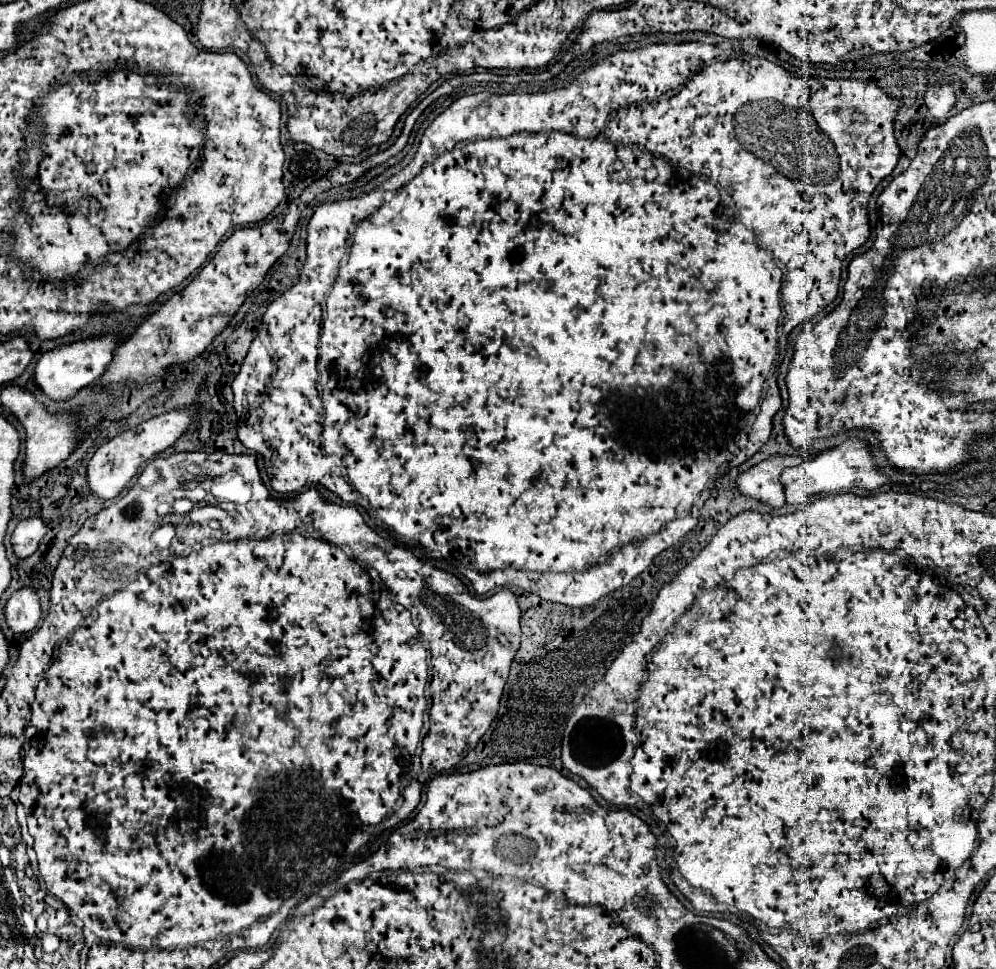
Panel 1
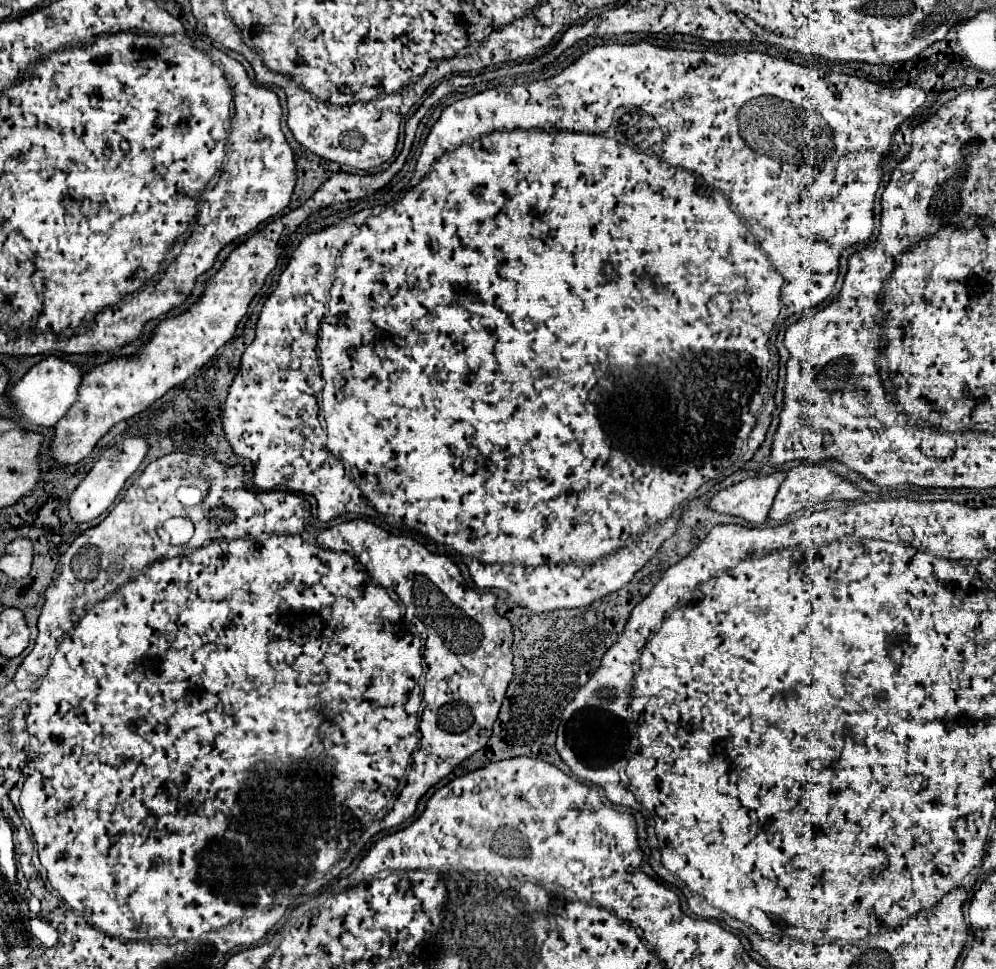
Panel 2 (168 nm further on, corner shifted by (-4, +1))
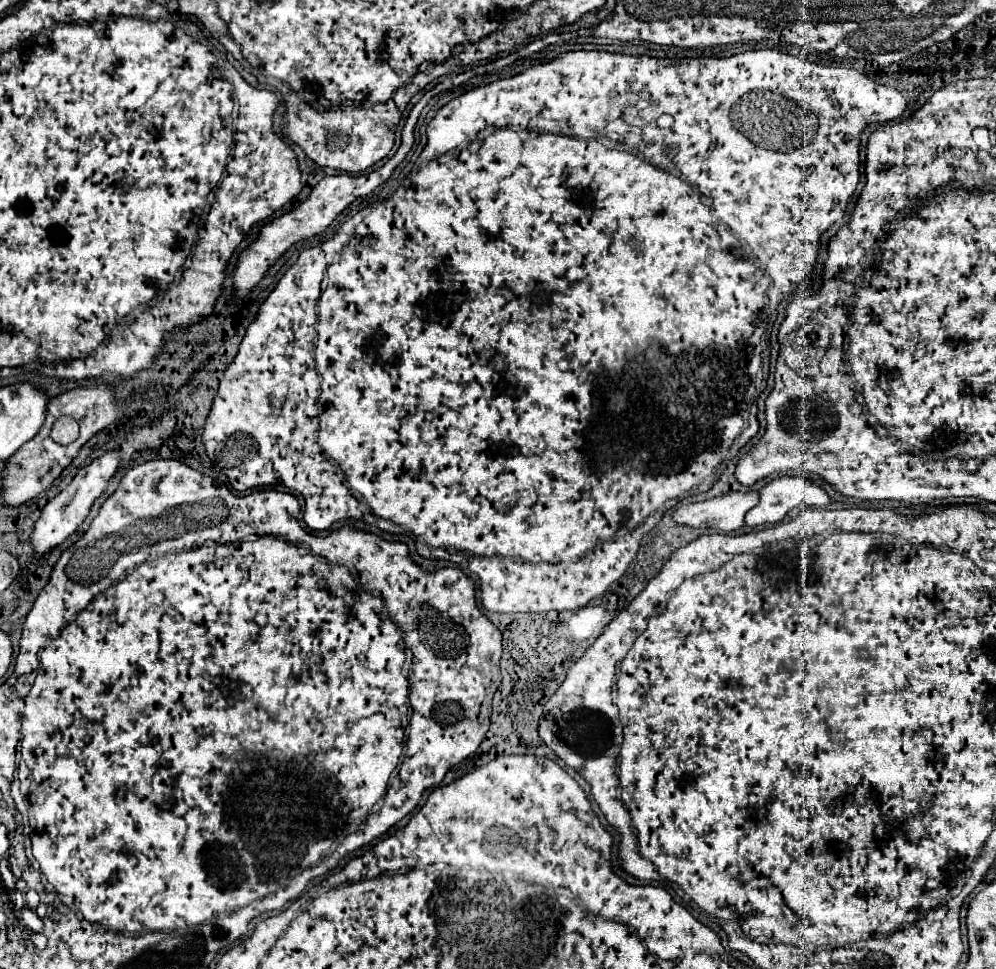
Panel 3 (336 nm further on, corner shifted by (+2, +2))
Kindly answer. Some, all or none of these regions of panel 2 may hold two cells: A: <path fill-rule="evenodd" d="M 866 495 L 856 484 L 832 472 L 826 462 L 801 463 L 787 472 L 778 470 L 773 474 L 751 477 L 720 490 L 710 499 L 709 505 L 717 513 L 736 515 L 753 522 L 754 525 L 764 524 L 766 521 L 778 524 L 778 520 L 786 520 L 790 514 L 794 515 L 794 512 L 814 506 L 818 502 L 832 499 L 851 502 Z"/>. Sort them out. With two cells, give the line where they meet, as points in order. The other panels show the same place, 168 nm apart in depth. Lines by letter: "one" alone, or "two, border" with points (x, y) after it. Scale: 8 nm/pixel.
A: two, border (787, 472), (775, 493), (773, 504), (769, 509), (769, 520)

